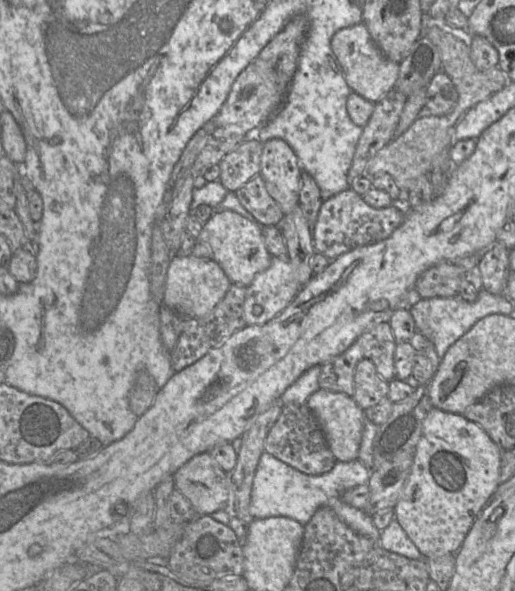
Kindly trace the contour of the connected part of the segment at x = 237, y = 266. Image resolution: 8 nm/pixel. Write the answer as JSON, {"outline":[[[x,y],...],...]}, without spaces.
{"outline":[[[231,210],[213,211],[196,241],[208,244],[212,259],[220,265],[230,282],[244,287],[248,287],[257,274],[270,266],[273,257],[266,249],[261,226]]]}

